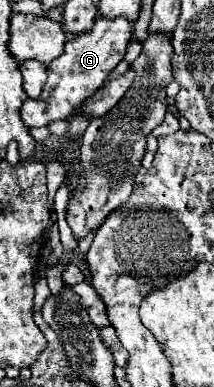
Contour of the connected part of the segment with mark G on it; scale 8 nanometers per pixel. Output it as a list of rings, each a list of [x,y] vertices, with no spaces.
[[[98,18],[90,32],[76,34],[64,44],[64,52],[48,64],[48,80],[40,98],[28,98],[22,104],[20,116],[28,128],[48,126],[56,120],[68,120],[76,114],[80,104],[92,96],[116,64],[124,58],[126,46],[132,40],[132,26],[126,18]]]

